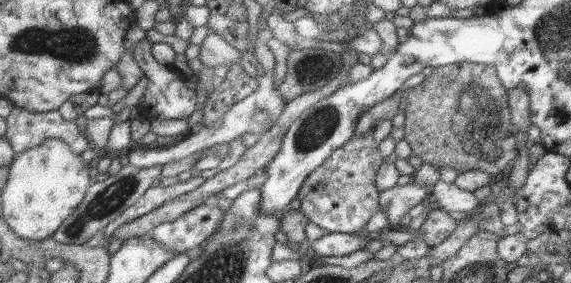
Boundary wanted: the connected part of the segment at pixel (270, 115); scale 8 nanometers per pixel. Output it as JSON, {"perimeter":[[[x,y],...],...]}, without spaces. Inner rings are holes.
{"perimeter":[[[260,74],[257,80],[258,87],[256,87],[256,90],[246,96],[246,98],[236,102],[233,106],[230,106],[230,109],[223,115],[222,120],[218,122],[218,128],[202,127],[200,129],[194,129],[184,139],[168,147],[138,147],[134,144],[127,151],[128,163],[138,168],[161,166],[162,164],[166,164],[166,162],[181,160],[185,156],[205,150],[214,144],[223,144],[224,142],[229,144],[242,134],[259,136],[261,133],[267,132],[278,121],[279,115],[281,111],[284,111],[287,102],[282,99],[282,95],[272,85],[273,79],[270,74]]]}

